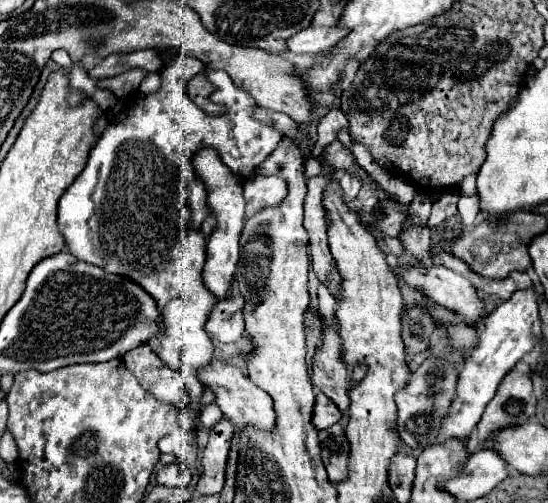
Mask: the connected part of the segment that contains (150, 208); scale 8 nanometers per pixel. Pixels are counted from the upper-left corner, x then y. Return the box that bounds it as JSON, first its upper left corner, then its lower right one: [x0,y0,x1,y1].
[57,50,281,374]

